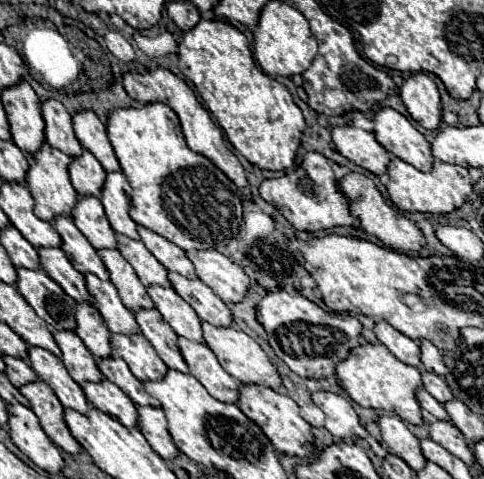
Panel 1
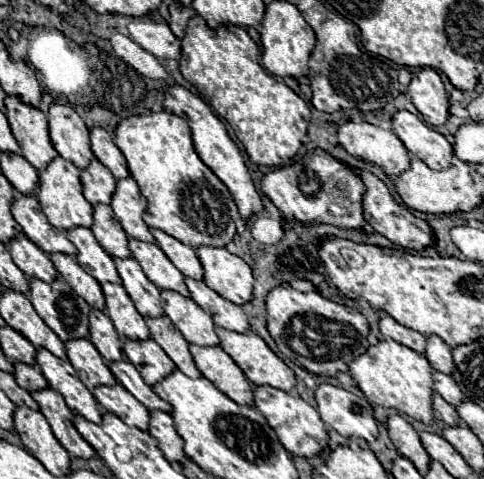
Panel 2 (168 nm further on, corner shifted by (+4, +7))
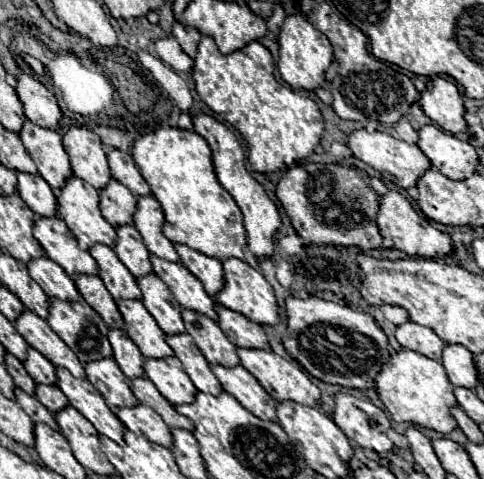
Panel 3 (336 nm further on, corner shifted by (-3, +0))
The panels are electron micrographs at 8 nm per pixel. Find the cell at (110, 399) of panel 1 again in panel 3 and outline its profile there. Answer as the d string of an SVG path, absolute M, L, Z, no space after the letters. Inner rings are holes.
M144 405L120 407L114 413L124 423L124 427L130 429L132 433L146 437L148 441L164 445L164 447L172 445L172 435L170 435L168 425L150 407L144 407Z

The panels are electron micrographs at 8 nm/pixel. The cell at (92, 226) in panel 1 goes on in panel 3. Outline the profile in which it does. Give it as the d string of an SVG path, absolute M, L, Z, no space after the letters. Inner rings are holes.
M134 225L116 227L116 247L112 249L134 277L152 273L152 265L148 259L150 253L144 243L140 243L140 233Z

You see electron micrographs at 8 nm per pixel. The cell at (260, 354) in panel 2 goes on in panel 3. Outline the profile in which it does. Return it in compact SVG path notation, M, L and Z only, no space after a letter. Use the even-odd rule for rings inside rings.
M238 347L238 357L240 357L240 363L258 379L258 383L266 389L266 393L270 397L274 397L276 401L296 401L300 405L310 405L310 407L316 407L318 405L318 399L320 399L320 391L318 387L300 371L298 365L282 359L280 355L276 355L272 349L244 349L244 347Z

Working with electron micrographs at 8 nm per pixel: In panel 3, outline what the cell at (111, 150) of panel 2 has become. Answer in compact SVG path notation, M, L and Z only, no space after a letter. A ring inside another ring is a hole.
M110 149L108 163L110 163L112 177L118 179L122 185L126 185L134 195L150 195L150 187L140 175L130 153L124 153L120 149Z

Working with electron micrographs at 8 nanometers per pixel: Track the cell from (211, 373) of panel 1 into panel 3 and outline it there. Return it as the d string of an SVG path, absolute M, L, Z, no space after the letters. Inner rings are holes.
M210 365L212 373L220 381L222 389L238 399L242 407L264 421L276 421L276 401L264 391L264 387L250 375L242 365L224 367L224 365Z

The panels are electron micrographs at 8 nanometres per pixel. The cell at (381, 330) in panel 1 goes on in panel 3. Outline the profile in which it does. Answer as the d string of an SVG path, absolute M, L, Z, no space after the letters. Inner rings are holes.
M406 321L402 325L398 325L396 329L396 339L402 347L406 349L412 349L416 353L422 353L430 359L440 359L442 357L442 347L444 347L444 341L428 327L422 327L418 323L412 323L412 321Z

